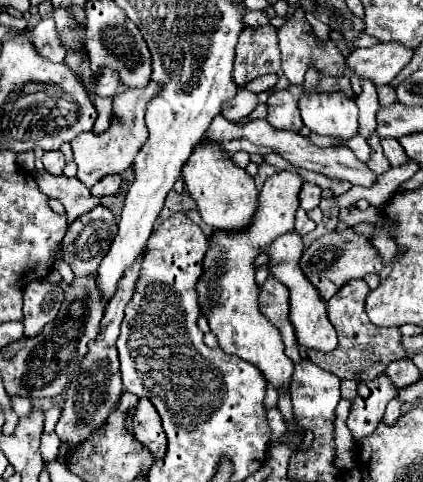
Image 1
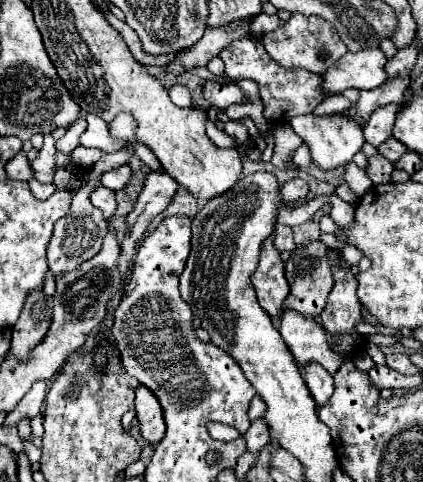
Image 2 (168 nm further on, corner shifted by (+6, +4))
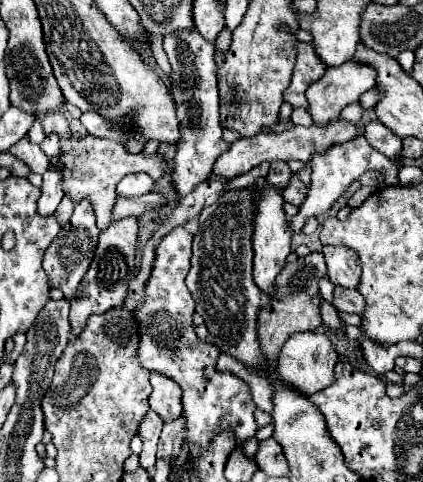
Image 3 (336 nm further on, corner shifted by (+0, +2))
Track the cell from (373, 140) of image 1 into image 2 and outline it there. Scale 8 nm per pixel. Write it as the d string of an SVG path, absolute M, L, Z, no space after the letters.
M381 154L369 158L369 166L367 166L367 176L371 178L371 182L377 184L387 184L391 180L391 172L393 172L393 164L389 160L385 160Z

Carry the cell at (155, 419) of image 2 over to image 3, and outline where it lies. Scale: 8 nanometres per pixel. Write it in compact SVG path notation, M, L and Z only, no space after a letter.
M151 374L151 398L149 398L149 406L153 412L159 414L159 418L163 422L171 422L175 418L179 418L183 414L181 410L181 390L179 386L175 386L175 382L171 382L171 378L163 378L161 374Z

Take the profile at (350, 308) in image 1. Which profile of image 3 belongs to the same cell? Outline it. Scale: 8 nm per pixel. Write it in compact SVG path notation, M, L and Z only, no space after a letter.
M323 246L323 254L331 284L341 288L357 288L361 278L361 266L355 250L347 246Z

